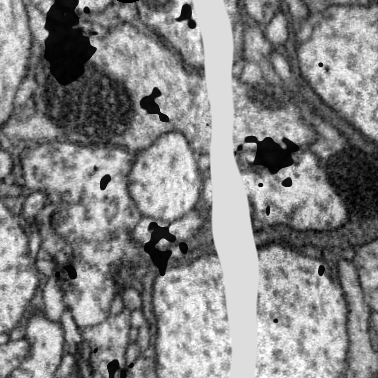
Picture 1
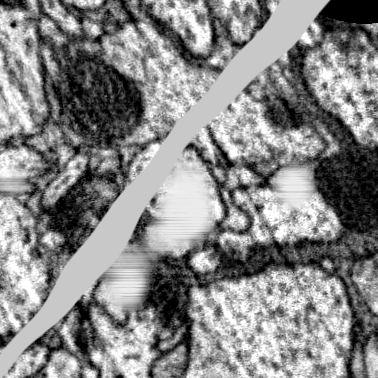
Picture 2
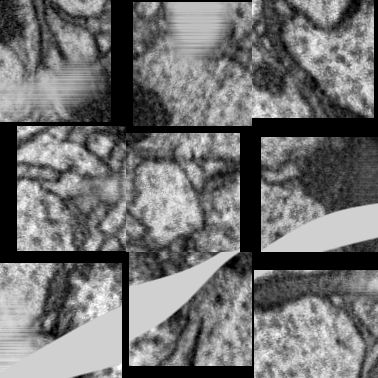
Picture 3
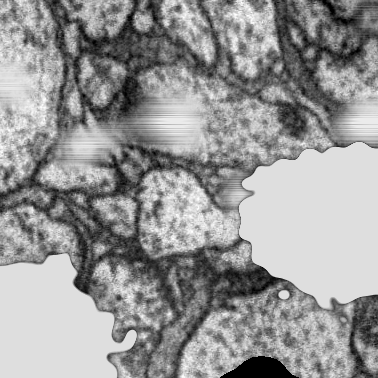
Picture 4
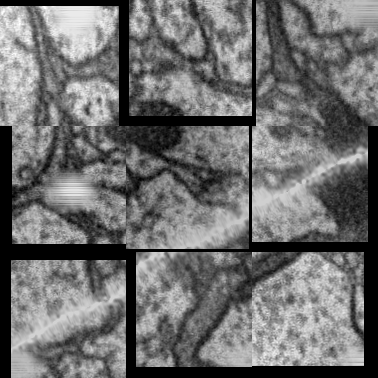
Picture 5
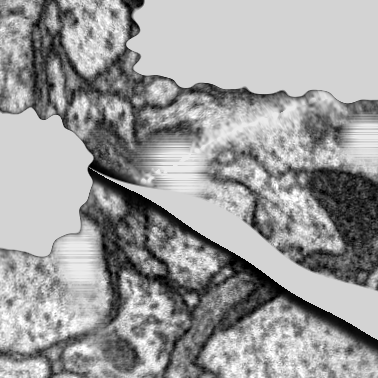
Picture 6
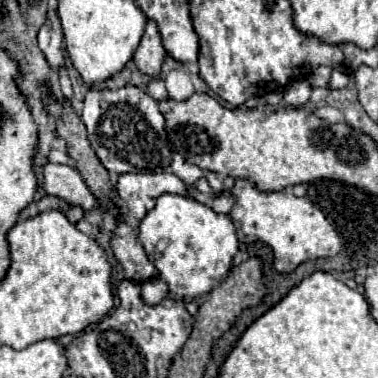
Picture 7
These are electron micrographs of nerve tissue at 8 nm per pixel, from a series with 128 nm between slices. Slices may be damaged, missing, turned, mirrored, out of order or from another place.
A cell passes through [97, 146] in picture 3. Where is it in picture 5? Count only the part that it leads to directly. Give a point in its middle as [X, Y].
[59, 125]

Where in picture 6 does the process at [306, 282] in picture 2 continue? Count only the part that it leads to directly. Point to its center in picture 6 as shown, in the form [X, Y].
[313, 344]

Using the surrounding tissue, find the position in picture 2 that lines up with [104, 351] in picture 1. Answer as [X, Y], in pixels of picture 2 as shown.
[125, 358]

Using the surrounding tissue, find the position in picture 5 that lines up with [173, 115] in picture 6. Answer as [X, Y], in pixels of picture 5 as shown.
[176, 98]

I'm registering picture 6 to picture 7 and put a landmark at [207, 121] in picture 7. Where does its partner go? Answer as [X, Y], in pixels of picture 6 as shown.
[203, 122]

